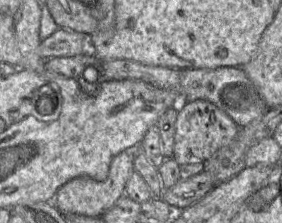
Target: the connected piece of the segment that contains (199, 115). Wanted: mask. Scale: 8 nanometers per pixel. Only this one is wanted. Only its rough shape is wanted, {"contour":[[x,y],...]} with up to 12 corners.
{"contour":[[207,100],[178,107],[173,159],[208,160],[240,127]]}

